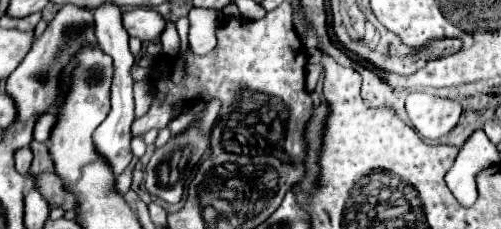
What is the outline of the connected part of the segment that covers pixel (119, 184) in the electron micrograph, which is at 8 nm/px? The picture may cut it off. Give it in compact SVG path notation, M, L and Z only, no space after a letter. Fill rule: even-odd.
M134 156L128 167L116 178L116 190L122 195L127 193L131 187L132 171L138 161L139 159Z

